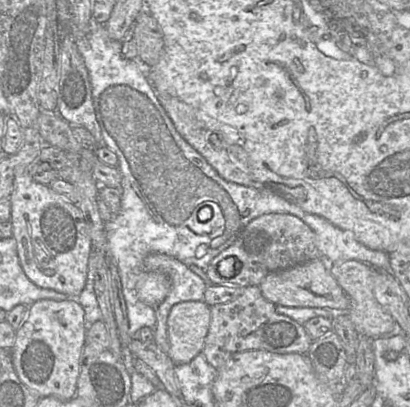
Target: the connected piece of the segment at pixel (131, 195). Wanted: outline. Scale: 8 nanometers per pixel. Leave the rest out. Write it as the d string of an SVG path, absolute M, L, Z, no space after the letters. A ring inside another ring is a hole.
M94 24L86 35L77 35L76 43L89 72L95 115L99 123L102 143L118 158L121 173L121 207L119 213L105 224L107 245L116 261L121 287L127 308L129 332L138 337L142 327L153 329L157 318L155 309L139 300L137 283L145 272L144 259L150 253L172 256L187 266L194 264L205 270L210 262L233 241L235 236L251 220L268 213L288 213L307 223L313 230L320 258L327 263L358 260L373 266L380 272L390 272L387 252L372 249L360 242L353 232L343 229L327 218L307 212L289 202L268 186L244 186L223 179L207 160L197 152L176 130L160 103L155 89L138 60L123 56L122 43L108 35L105 25Z

